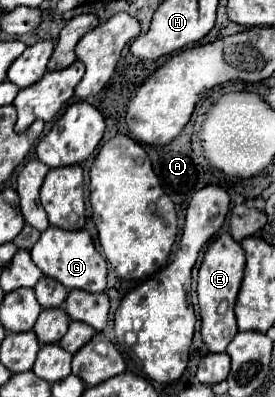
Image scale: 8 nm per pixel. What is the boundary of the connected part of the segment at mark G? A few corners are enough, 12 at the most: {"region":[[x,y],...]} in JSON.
{"region":[[48,227],[38,269],[66,289],[104,291],[106,259],[88,231]]}

